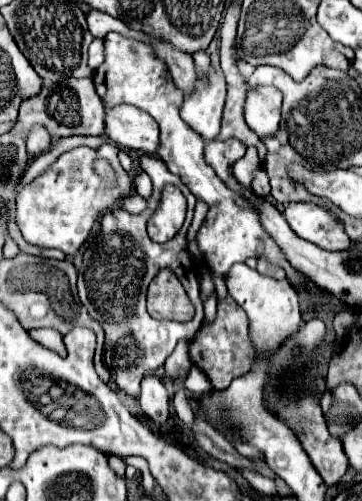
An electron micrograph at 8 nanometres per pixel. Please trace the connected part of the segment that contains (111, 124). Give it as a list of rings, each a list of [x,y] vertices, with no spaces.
[[[117,105],[113,109],[107,109],[105,121],[107,121],[105,135],[119,147],[135,149],[151,157],[157,155],[159,125],[149,113],[133,105]]]

